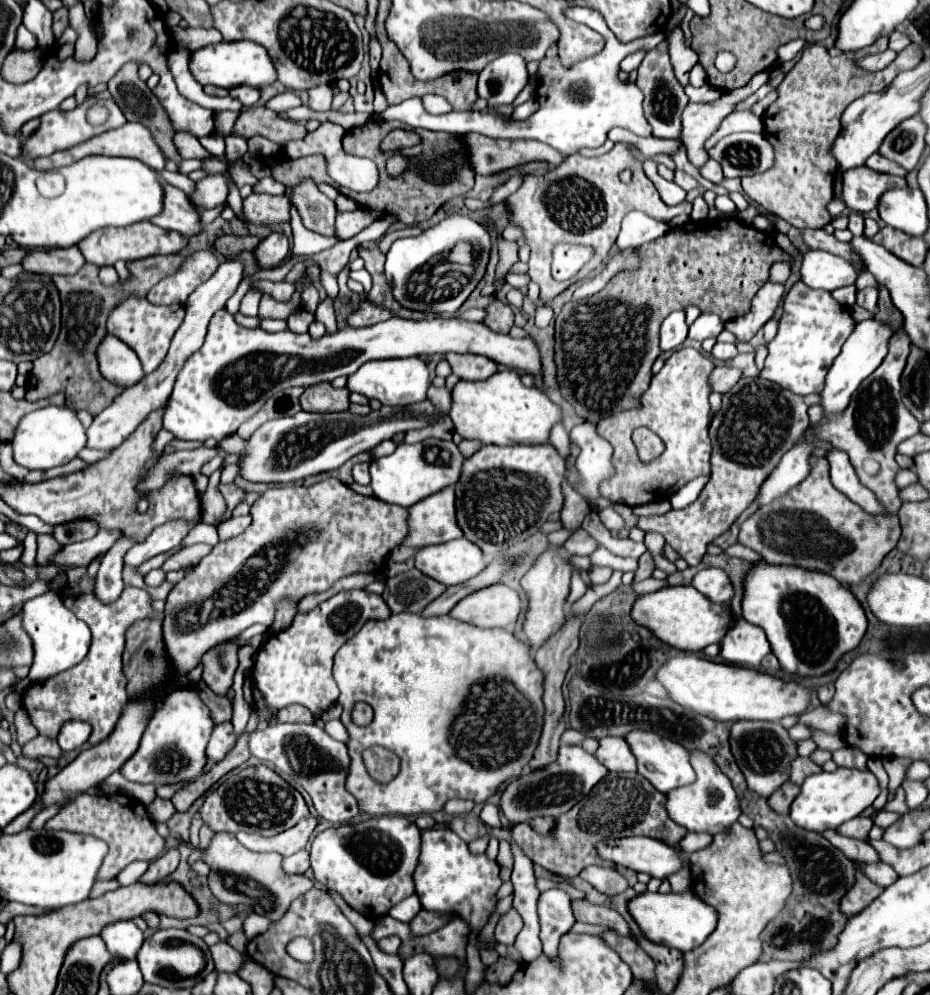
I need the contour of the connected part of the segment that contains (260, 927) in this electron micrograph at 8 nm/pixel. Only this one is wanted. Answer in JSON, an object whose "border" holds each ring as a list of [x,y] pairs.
{"border":[[[250,913],[246,919],[244,919],[244,933],[248,939],[254,939],[256,935],[264,933],[268,927],[270,927],[270,919],[262,917],[262,915],[256,915],[256,913]]]}

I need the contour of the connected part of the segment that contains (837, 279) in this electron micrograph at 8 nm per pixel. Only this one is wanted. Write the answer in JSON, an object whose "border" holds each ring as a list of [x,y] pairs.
{"border":[[[808,249],[804,253],[800,275],[802,283],[806,283],[812,289],[824,291],[854,285],[858,279],[858,271],[848,261],[820,249]]]}

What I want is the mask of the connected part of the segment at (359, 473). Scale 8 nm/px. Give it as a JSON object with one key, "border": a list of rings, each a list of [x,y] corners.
{"border":[[[356,463],[354,469],[352,469],[352,475],[354,475],[354,481],[360,483],[360,485],[370,484],[370,473],[369,473],[370,463]]]}

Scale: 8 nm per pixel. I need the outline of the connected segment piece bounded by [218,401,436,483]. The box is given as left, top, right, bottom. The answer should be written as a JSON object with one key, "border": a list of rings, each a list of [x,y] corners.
{"border":[[[420,401],[408,407],[382,407],[366,417],[344,413],[296,413],[292,417],[264,423],[252,439],[240,439],[230,435],[224,443],[218,443],[228,455],[238,455],[240,477],[252,483],[296,483],[310,475],[338,469],[344,461],[356,453],[370,451],[384,439],[392,439],[396,433],[420,429],[436,419],[436,409],[428,401]]]}

